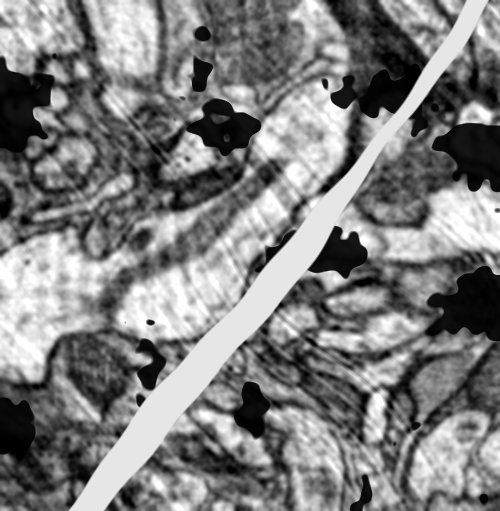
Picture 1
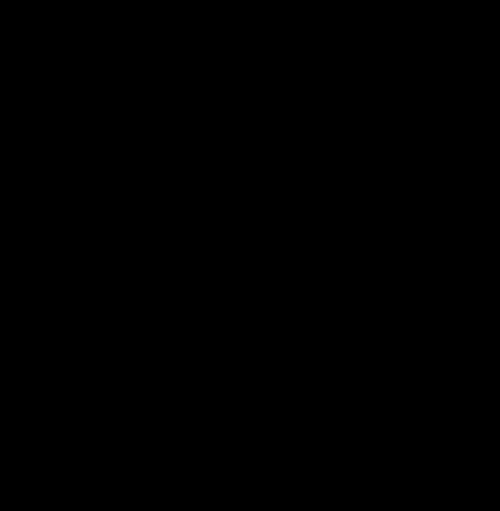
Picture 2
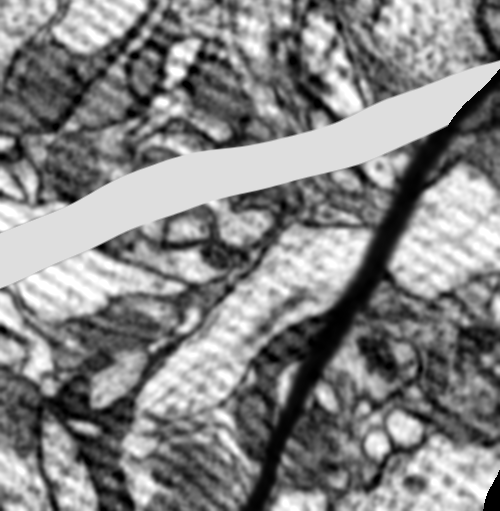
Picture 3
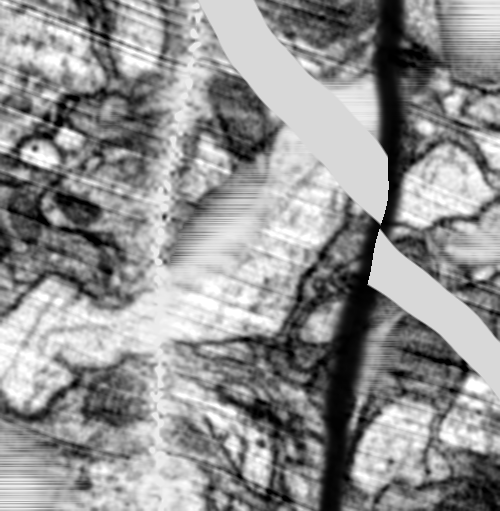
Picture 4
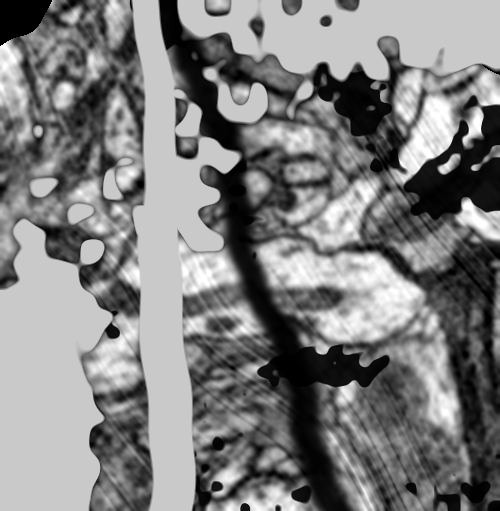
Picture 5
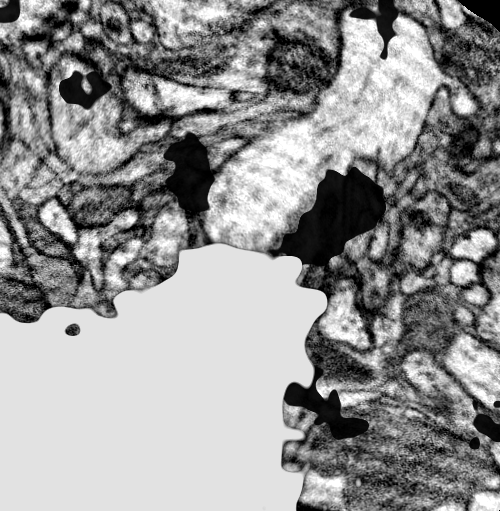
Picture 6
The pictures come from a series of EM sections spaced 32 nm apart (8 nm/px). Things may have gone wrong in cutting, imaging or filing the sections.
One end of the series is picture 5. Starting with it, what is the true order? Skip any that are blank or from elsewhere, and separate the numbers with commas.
5, 1, 6, 3, 4

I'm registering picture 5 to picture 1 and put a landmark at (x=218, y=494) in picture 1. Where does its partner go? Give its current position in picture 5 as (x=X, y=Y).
(x=67, y=114)

